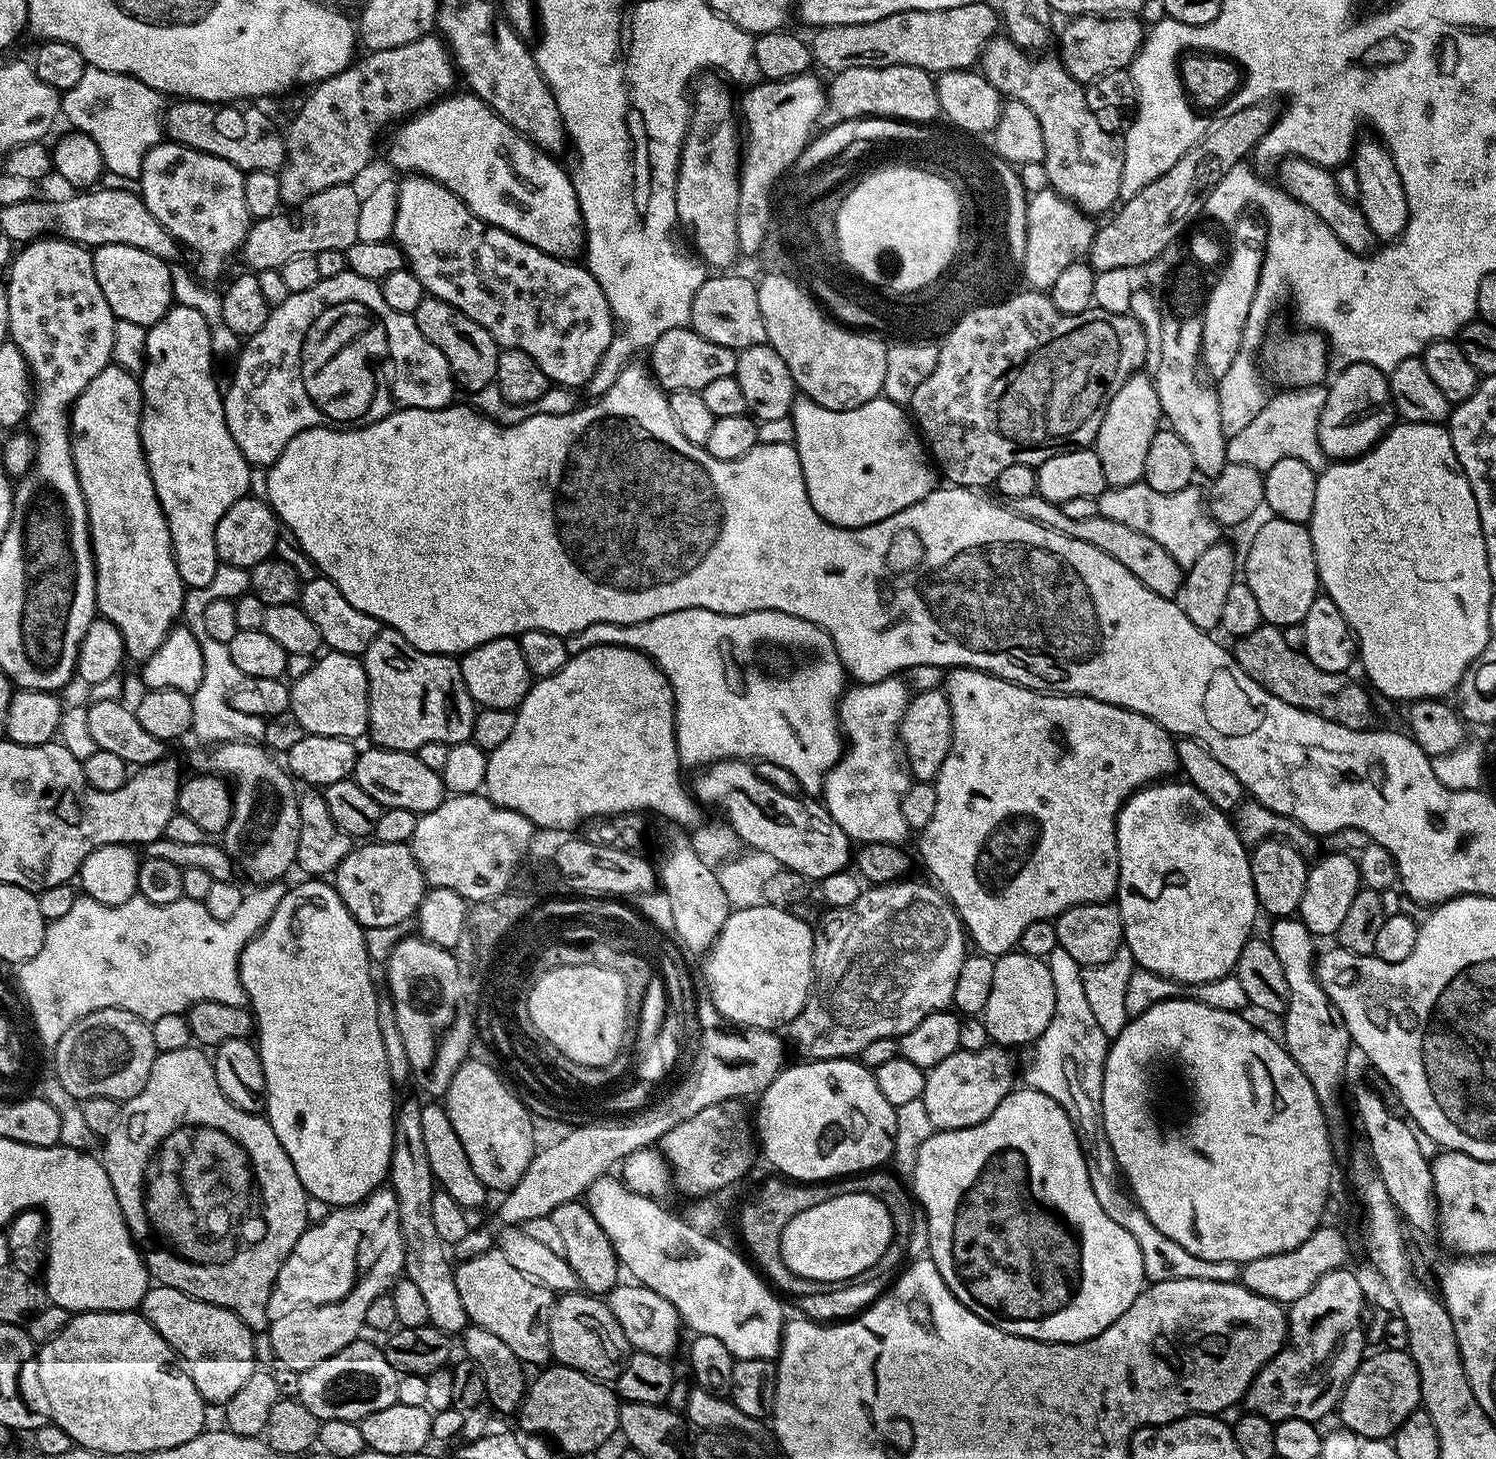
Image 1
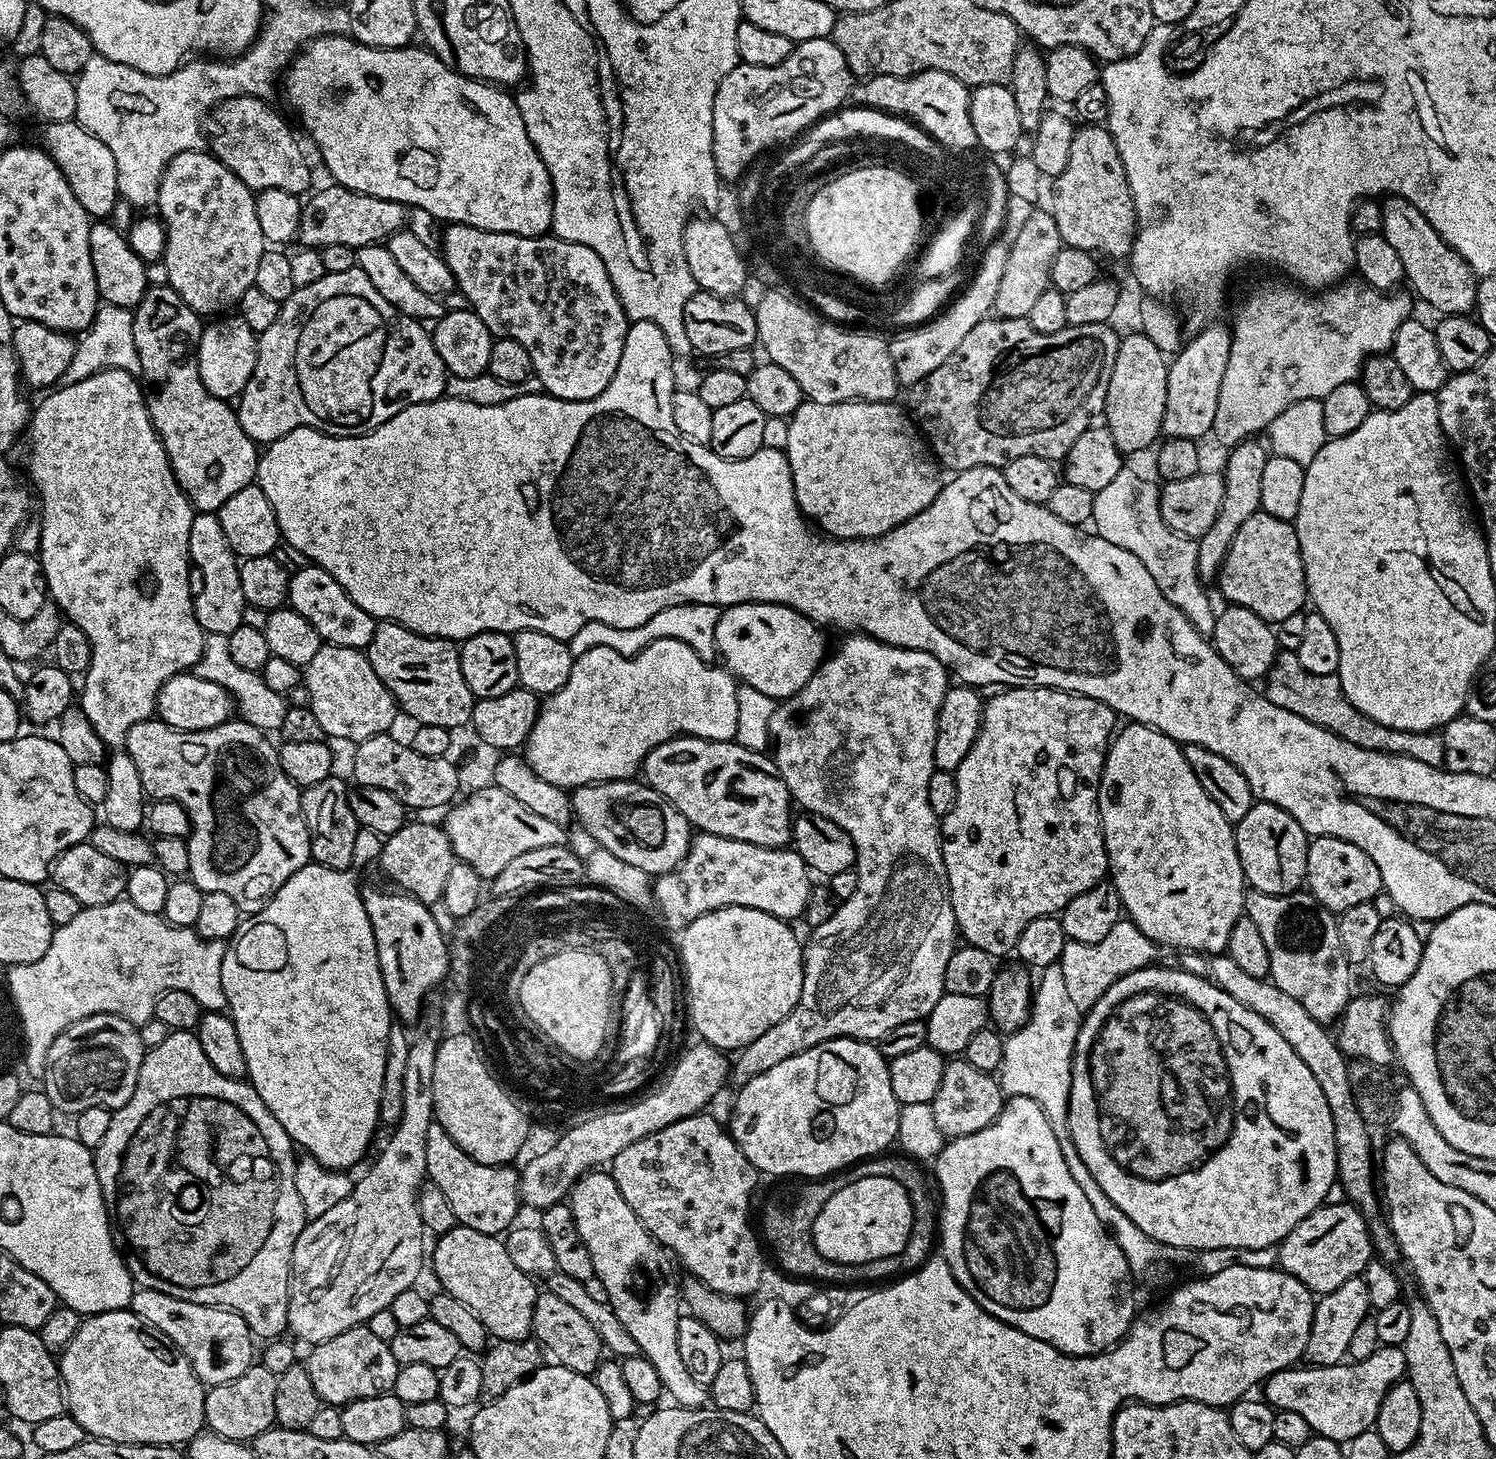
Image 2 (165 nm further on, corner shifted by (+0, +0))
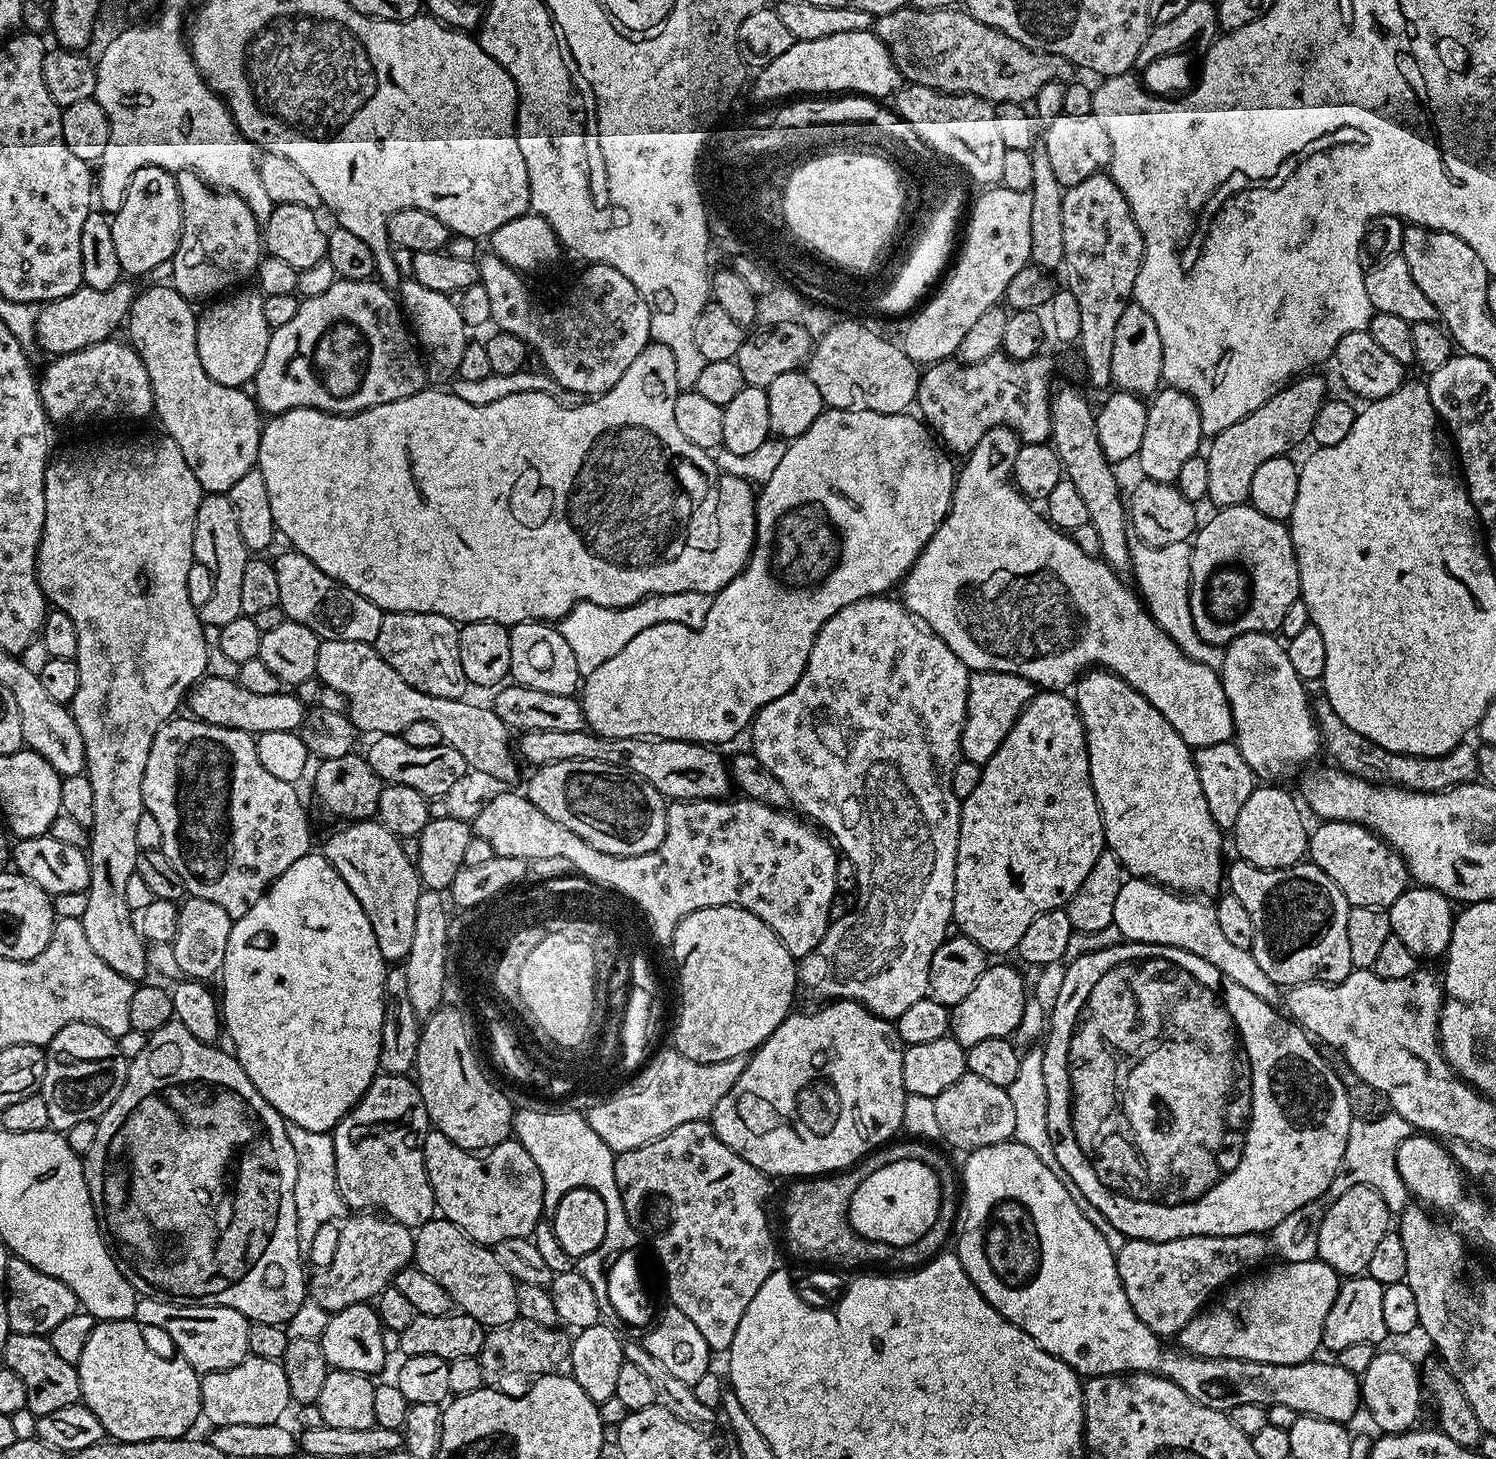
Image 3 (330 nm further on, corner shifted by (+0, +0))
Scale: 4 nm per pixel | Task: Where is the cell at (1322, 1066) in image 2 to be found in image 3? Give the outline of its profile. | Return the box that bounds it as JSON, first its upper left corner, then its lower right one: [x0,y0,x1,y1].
[1112,878,1282,1006]

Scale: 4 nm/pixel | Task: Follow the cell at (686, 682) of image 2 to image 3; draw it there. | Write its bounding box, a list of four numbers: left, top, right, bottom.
[582,408,958,746]

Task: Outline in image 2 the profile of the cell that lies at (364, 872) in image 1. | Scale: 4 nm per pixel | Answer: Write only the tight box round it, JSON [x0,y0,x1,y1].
[380,820,454,906]

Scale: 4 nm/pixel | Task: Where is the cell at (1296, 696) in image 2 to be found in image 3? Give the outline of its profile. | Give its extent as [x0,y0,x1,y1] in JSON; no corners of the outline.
[1314,698,1480,792]

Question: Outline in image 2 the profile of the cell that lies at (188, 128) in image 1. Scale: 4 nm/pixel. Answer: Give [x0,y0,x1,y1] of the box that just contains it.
[204,96,313,193]

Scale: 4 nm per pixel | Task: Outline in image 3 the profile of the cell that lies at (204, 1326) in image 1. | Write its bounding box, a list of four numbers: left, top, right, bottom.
[134,1296,250,1374]

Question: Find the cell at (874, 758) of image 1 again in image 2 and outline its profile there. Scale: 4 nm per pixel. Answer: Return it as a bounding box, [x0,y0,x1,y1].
[730,634,958,1086]

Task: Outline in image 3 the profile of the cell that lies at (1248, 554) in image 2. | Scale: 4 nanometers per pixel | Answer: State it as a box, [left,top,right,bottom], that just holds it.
[1190,503,1301,646]

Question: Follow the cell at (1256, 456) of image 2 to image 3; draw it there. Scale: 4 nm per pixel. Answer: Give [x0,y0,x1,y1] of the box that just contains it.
[1206,374,1326,510]

